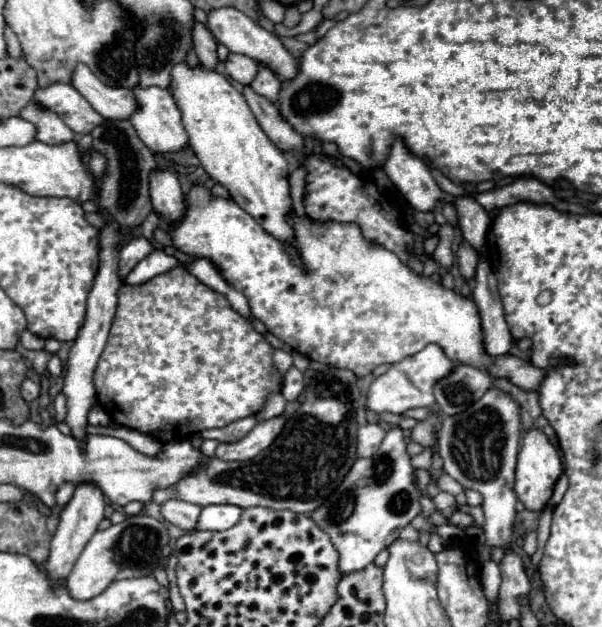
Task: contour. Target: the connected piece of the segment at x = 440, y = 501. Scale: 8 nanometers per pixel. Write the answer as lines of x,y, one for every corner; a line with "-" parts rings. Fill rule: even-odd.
439,492
435,498
433,498
433,504
435,504
435,508
439,510
439,512
443,512
443,516
449,516
451,512
455,512
455,508
453,508
453,496
451,494
447,494
447,492

